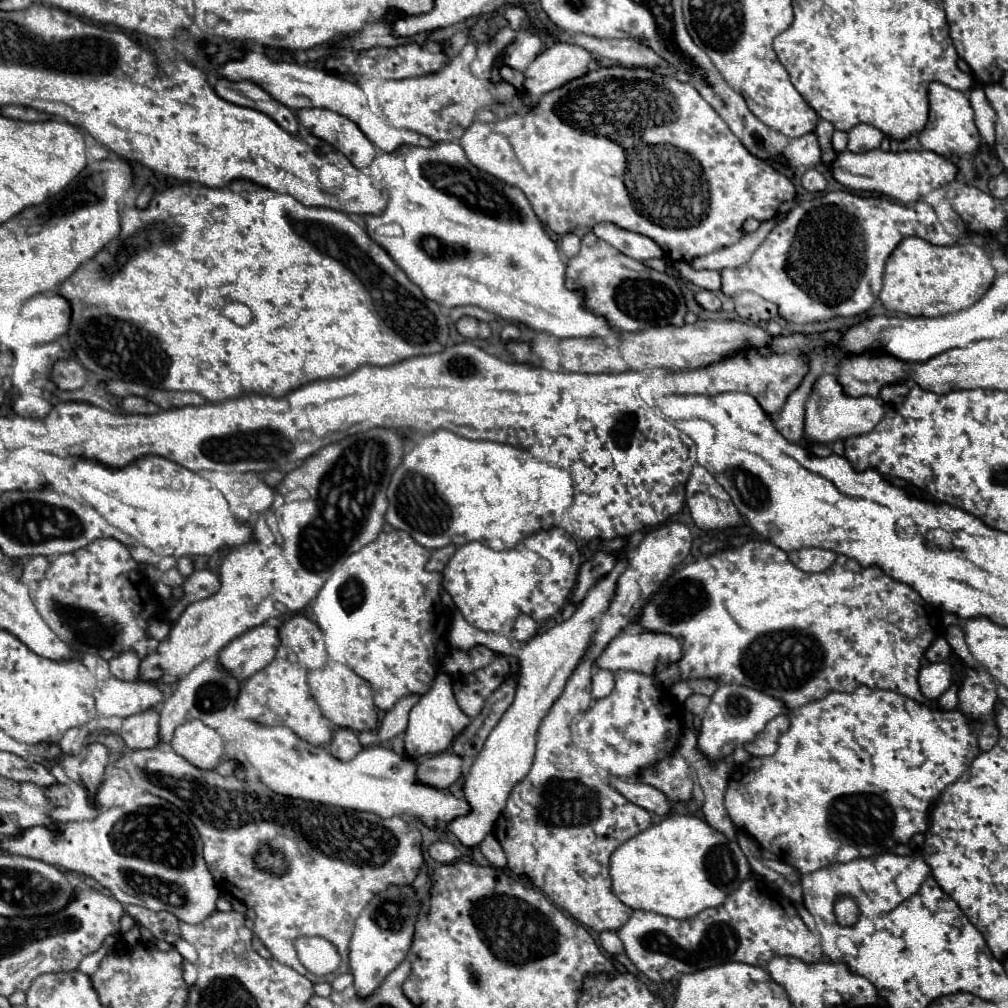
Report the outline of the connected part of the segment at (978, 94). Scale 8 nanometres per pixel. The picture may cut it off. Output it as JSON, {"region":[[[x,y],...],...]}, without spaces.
{"region":[[[973,87],[969,91],[969,101],[971,107],[975,111],[975,125],[981,133],[981,137],[985,139],[987,145],[995,145],[995,121],[997,121],[997,113],[995,109],[989,105],[983,87]]]}

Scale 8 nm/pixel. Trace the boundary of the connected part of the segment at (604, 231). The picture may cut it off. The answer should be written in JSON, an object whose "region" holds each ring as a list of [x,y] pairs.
{"region":[[[597,223],[593,227],[593,233],[599,239],[613,245],[615,249],[619,249],[621,253],[625,253],[627,257],[633,257],[633,259],[639,259],[639,261],[663,257],[661,247],[651,237],[645,237],[641,233],[635,233],[635,231],[621,229],[613,223]]]}

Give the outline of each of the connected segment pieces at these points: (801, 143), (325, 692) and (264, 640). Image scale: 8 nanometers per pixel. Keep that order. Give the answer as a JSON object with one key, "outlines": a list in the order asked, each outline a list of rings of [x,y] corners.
{"outlines":[[[[807,133],[803,137],[793,139],[787,149],[789,149],[787,155],[795,165],[815,167],[817,163],[821,163],[821,149],[819,149],[815,133]]],[[[329,661],[327,667],[311,671],[307,677],[307,683],[309,683],[313,699],[321,707],[321,713],[329,721],[333,721],[337,727],[347,727],[347,729],[353,729],[359,733],[359,731],[373,729],[377,725],[377,711],[375,711],[375,703],[373,703],[371,685],[369,685],[369,681],[361,679],[355,671],[351,671],[347,665]]],[[[259,625],[233,639],[221,653],[219,663],[239,681],[249,679],[269,665],[279,647],[279,631],[271,625]]]]}

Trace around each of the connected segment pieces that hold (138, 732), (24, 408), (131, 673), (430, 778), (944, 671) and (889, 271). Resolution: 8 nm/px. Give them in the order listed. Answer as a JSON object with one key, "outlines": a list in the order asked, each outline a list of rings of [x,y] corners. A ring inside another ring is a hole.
{"outlines":[[[[147,709],[123,719],[121,737],[129,749],[153,749],[159,745],[159,713]]],[[[21,395],[13,403],[13,411],[19,417],[43,419],[51,411],[51,403],[47,399],[43,399],[43,397],[37,397],[37,395]]],[[[123,653],[109,661],[109,669],[117,679],[123,681],[139,681],[139,663],[137,653]]],[[[439,753],[427,757],[417,767],[417,777],[421,783],[431,785],[435,789],[447,789],[461,777],[463,759],[455,753]]],[[[929,663],[919,671],[919,687],[927,699],[941,697],[953,683],[953,667],[949,663]]],[[[905,237],[891,257],[883,273],[883,289],[879,293],[885,309],[911,317],[941,317],[971,307],[989,289],[995,277],[991,257],[977,243],[937,247],[921,237]]]]}

